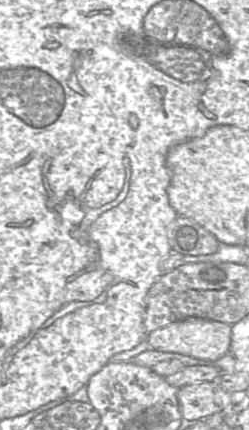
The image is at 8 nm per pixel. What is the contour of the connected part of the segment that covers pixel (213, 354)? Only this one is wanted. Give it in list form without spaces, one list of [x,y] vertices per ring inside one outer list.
[[[189,317],[149,333],[147,340],[154,350],[179,353],[197,359],[217,360],[229,350],[231,326],[222,322]]]

